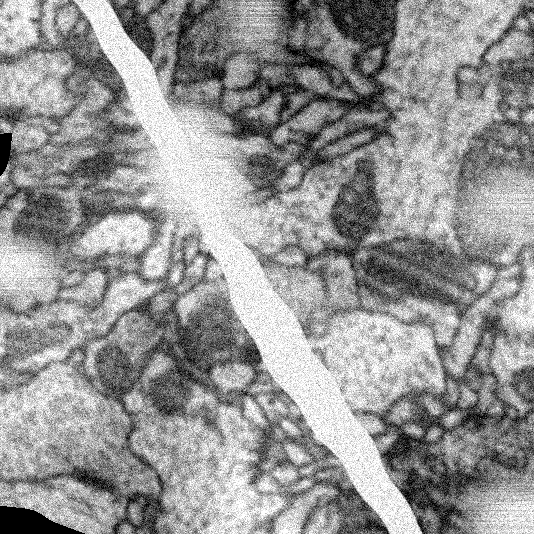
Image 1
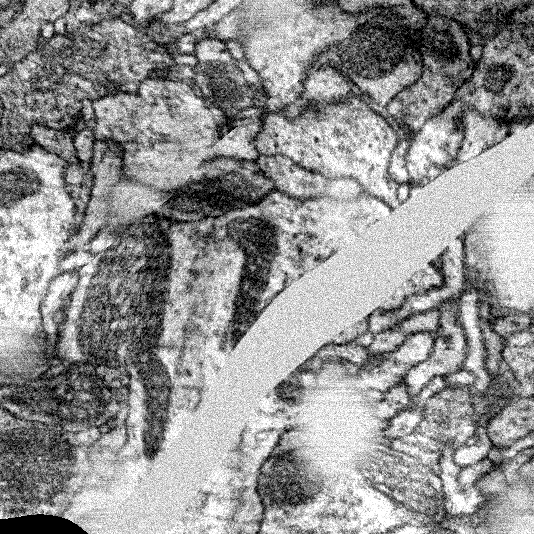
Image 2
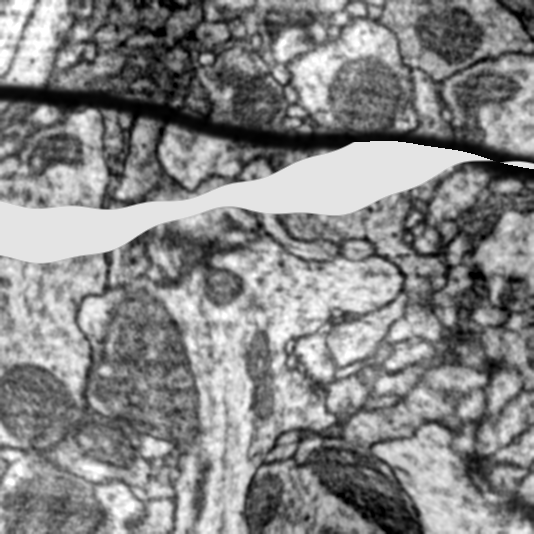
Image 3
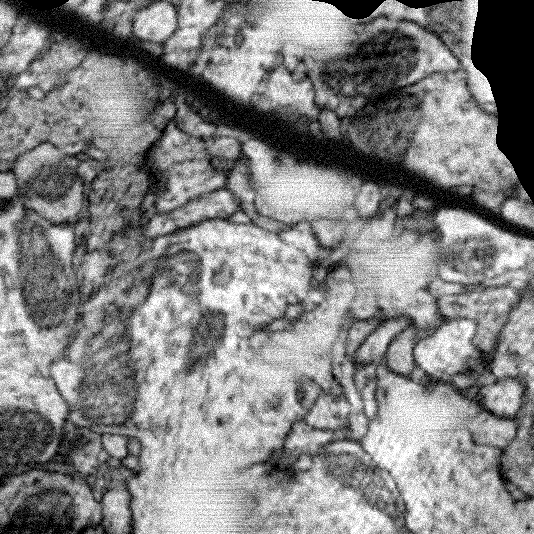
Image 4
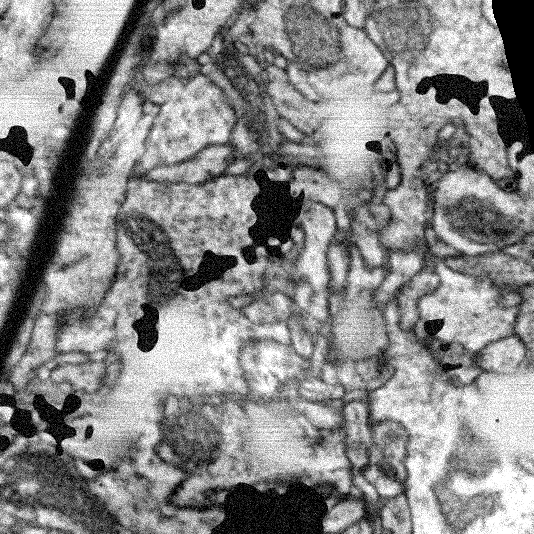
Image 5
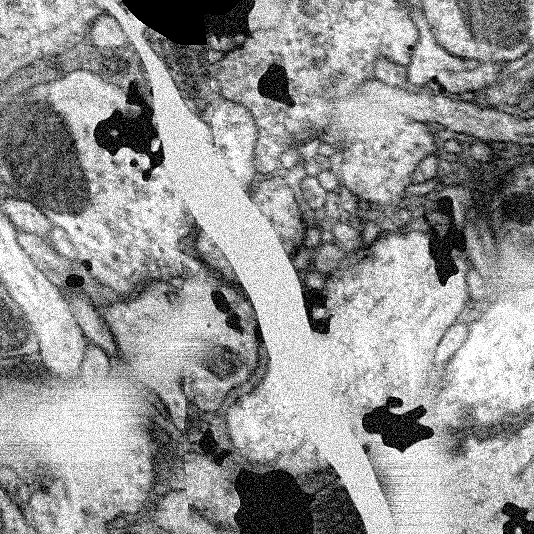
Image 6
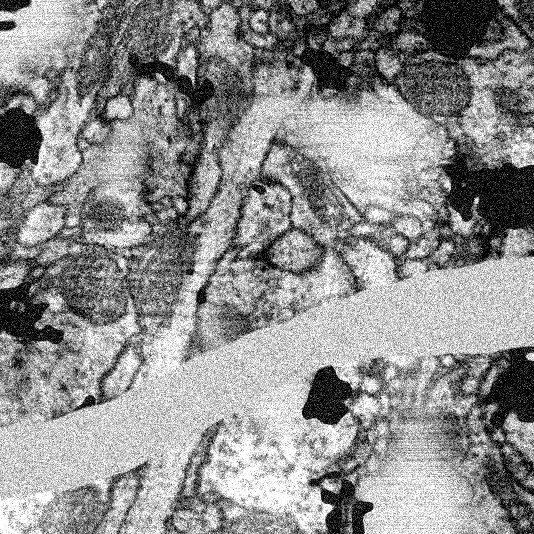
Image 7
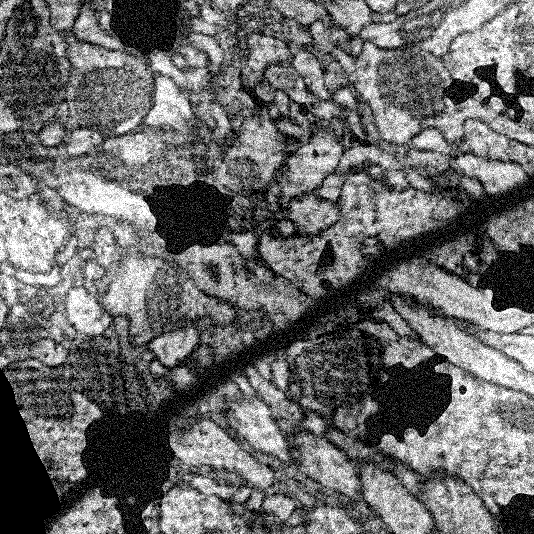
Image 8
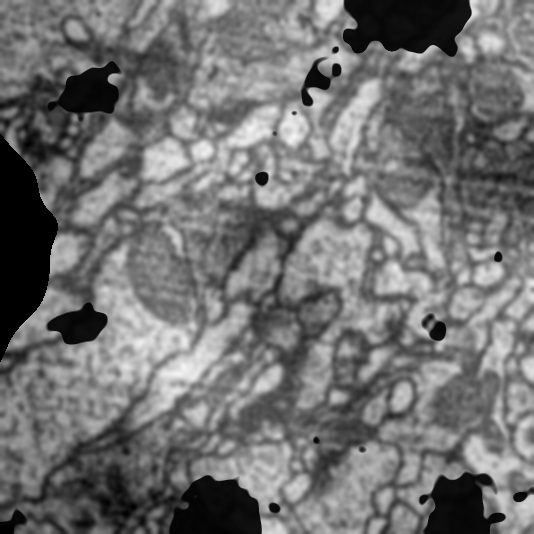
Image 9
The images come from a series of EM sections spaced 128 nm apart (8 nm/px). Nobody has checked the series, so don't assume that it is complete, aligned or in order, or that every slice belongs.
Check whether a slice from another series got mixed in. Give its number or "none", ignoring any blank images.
6

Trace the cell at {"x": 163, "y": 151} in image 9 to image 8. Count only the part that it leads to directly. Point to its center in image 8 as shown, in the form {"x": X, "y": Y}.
{"x": 253, "y": 419}

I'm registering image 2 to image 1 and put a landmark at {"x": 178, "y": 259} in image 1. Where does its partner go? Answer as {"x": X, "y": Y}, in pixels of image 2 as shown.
{"x": 409, "y": 174}

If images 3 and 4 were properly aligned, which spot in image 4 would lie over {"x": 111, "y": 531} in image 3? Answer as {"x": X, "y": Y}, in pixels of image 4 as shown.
{"x": 82, "y": 530}

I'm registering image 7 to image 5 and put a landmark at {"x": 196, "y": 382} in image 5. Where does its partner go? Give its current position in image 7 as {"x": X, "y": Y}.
{"x": 291, "y": 531}

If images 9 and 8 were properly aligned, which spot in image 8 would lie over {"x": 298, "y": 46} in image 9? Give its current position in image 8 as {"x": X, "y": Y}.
{"x": 142, "y": 323}

